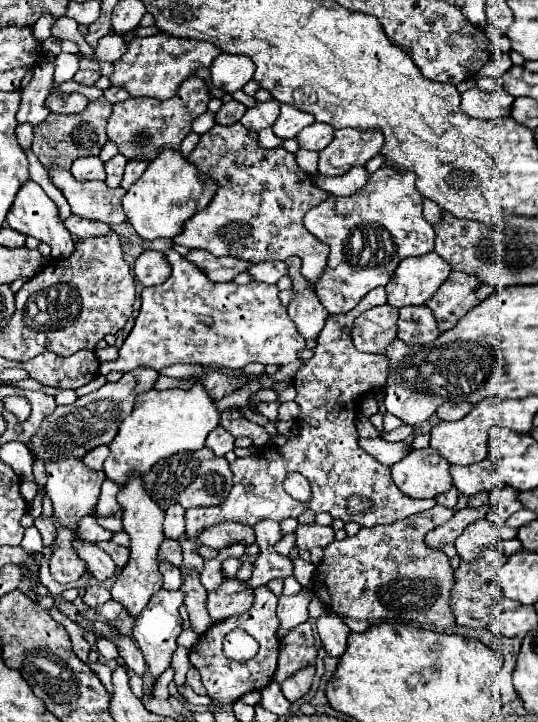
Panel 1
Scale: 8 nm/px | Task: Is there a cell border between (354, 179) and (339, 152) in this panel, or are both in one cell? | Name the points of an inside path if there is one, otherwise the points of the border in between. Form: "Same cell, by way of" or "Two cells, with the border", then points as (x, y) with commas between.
Two cells, with the border (319, 174), (322, 174), (323, 176), (344, 176), (347, 172), (349, 172), (349, 170), (352, 170), (353, 168), (359, 166), (364, 166)

